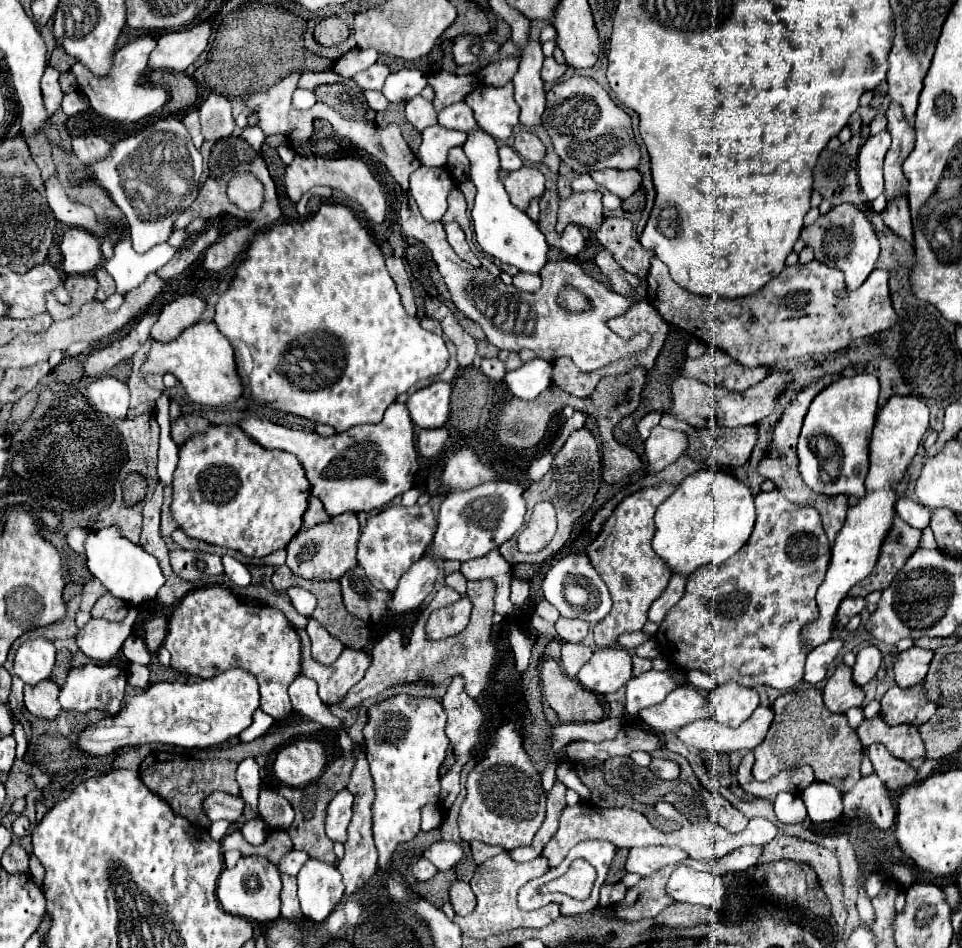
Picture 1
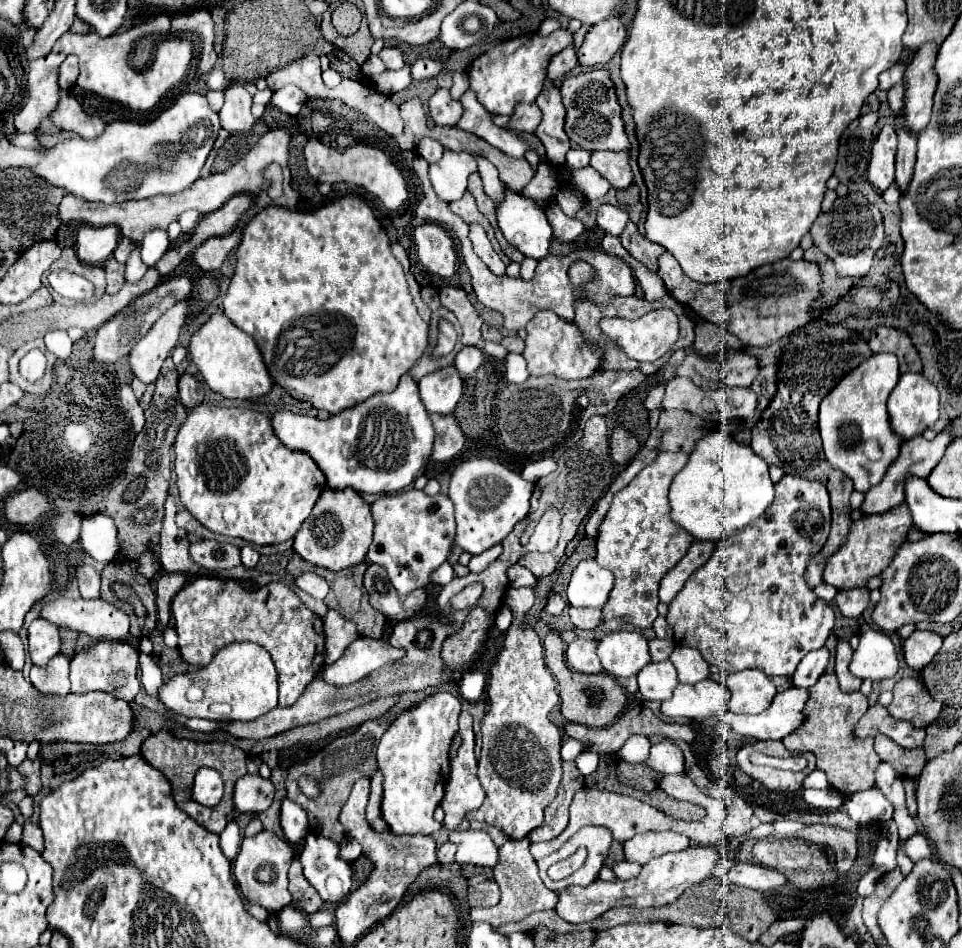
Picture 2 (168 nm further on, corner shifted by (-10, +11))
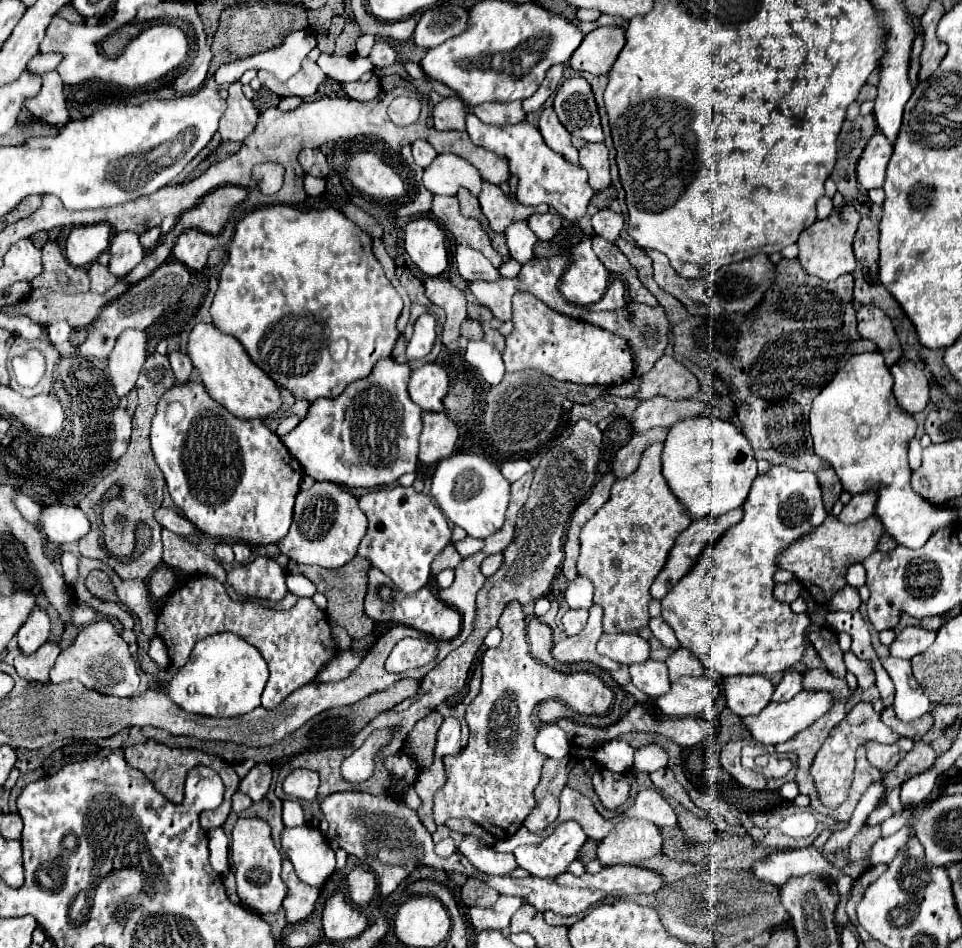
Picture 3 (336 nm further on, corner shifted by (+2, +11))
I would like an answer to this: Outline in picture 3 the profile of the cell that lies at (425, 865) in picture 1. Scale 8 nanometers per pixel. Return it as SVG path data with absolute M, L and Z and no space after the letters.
M446 837L446 839L442 839L440 843L436 843L436 855L440 855L440 857L450 857L454 851L456 851L456 843L454 843L454 839L452 837Z

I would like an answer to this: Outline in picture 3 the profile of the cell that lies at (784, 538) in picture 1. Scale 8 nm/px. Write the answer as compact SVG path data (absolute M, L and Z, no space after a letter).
M772 465L752 483L748 501L744 505L744 519L728 529L720 541L704 551L692 571L662 599L662 617L674 629L676 639L686 647L704 667L730 675L772 675L798 663L804 655L804 629L810 625L806 613L792 613L790 605L774 599L776 557L786 545L810 533L826 519L822 489L812 471L794 471L786 465Z

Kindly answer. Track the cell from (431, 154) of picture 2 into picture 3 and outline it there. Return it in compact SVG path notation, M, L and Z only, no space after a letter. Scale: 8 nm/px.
M414 141L412 143L412 155L414 155L414 161L422 167L422 169L426 169L434 159L436 159L436 149L428 143L428 141Z

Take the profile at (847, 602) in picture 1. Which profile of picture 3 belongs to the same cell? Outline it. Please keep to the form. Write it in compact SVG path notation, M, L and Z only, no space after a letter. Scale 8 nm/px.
M846 585L844 589L840 589L828 603L830 611L856 611L860 607L860 595L858 589Z

